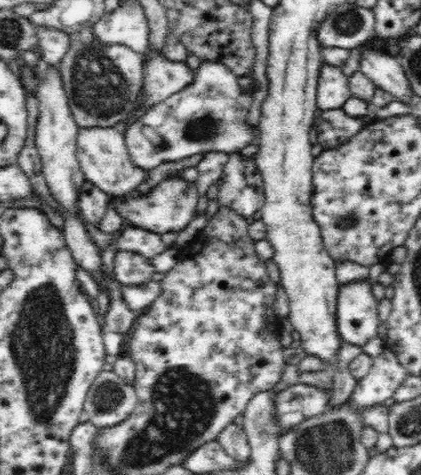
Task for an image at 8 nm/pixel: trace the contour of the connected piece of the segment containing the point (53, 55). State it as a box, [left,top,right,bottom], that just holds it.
[35,25,72,66]

